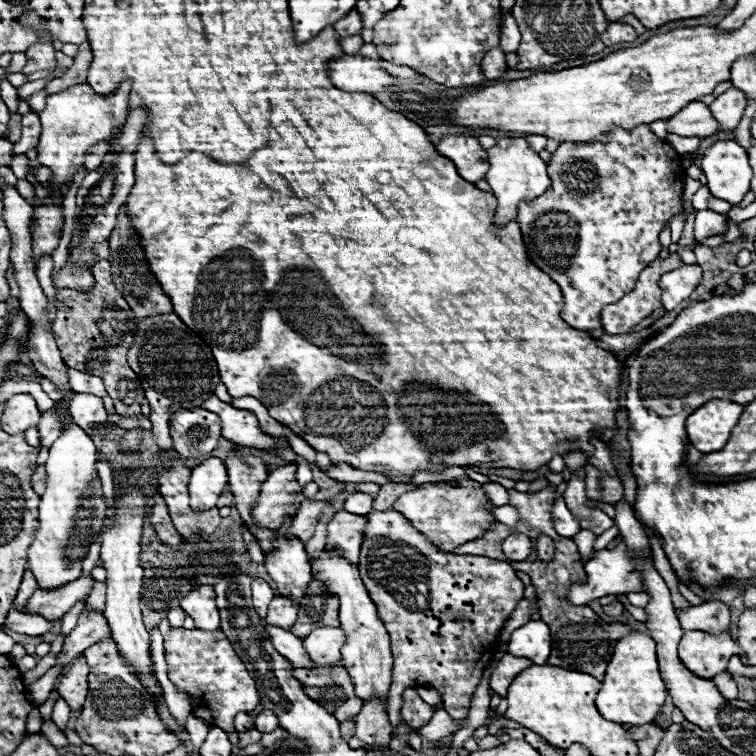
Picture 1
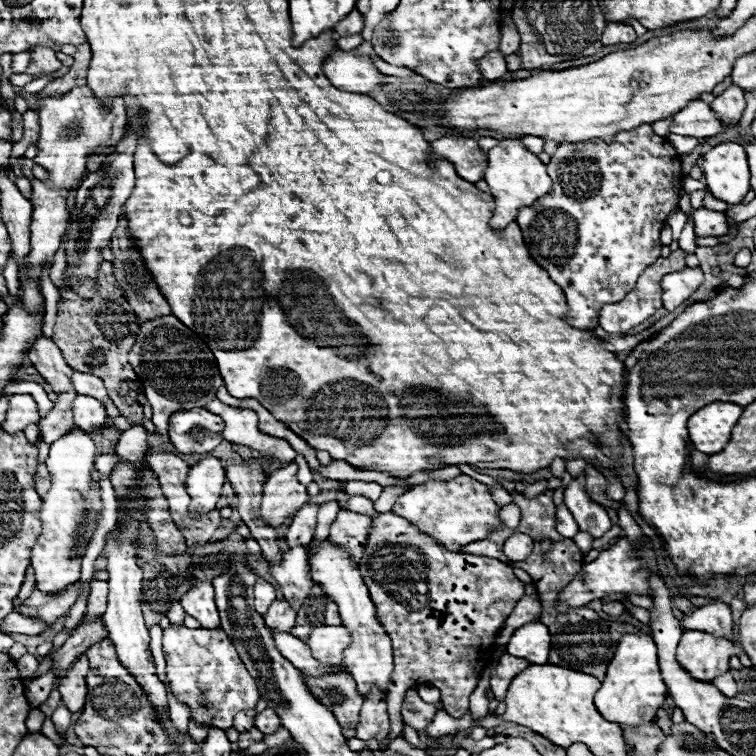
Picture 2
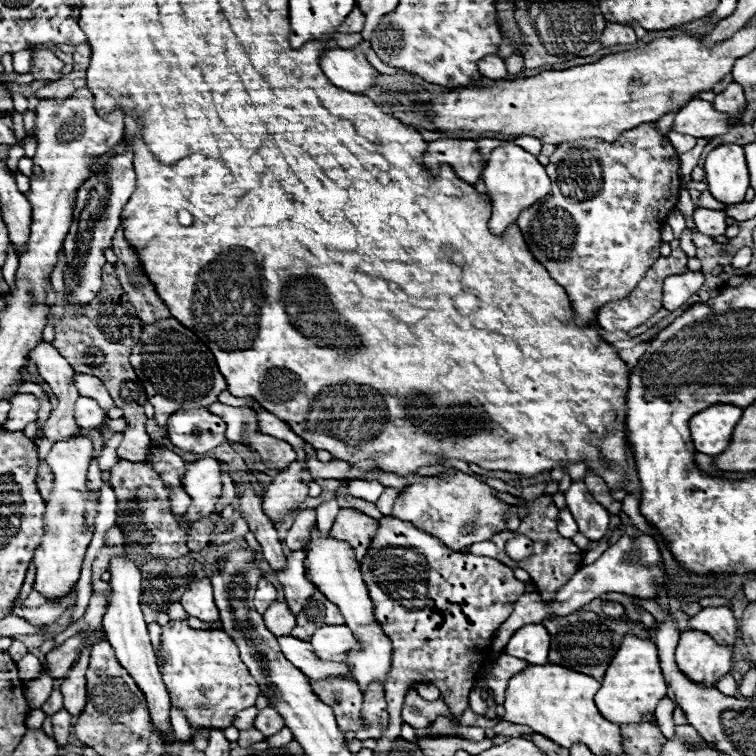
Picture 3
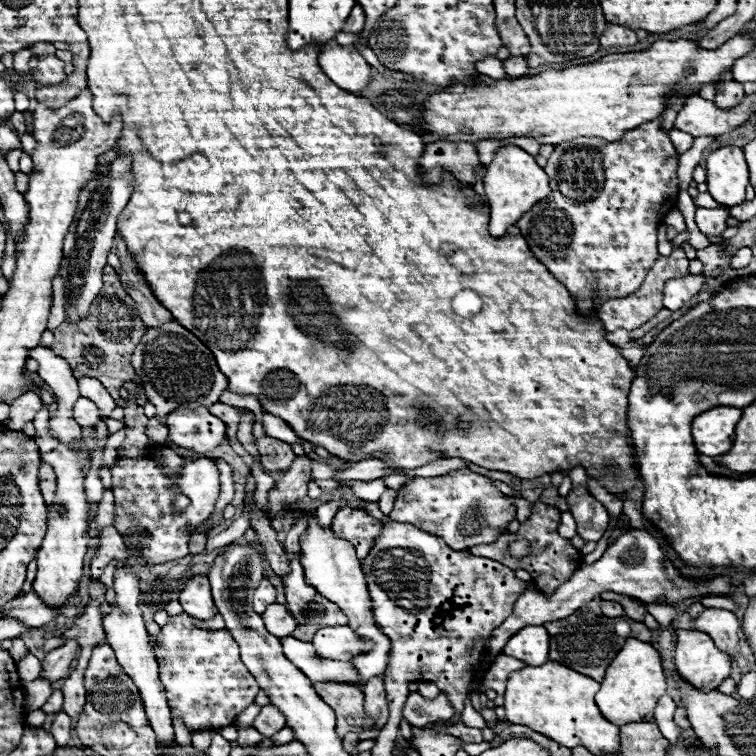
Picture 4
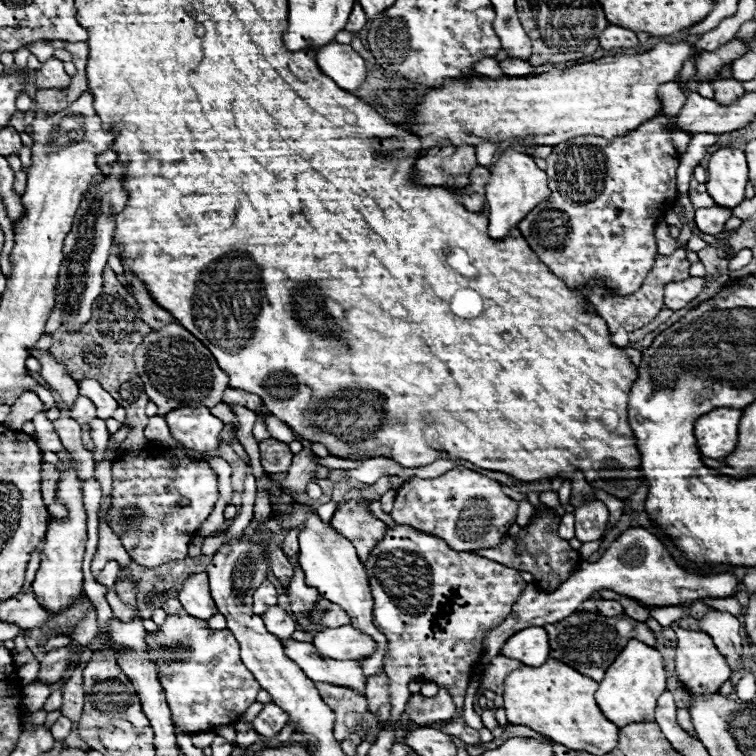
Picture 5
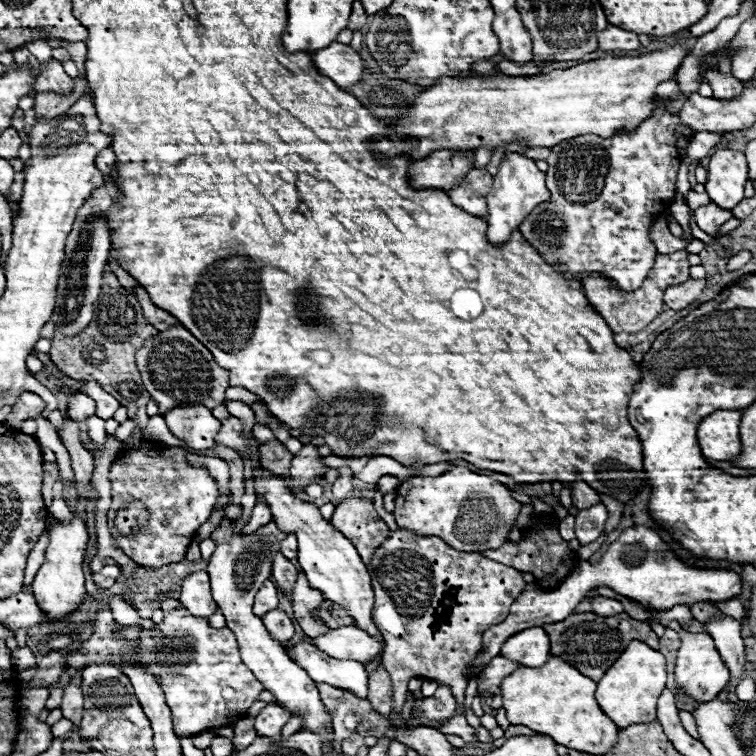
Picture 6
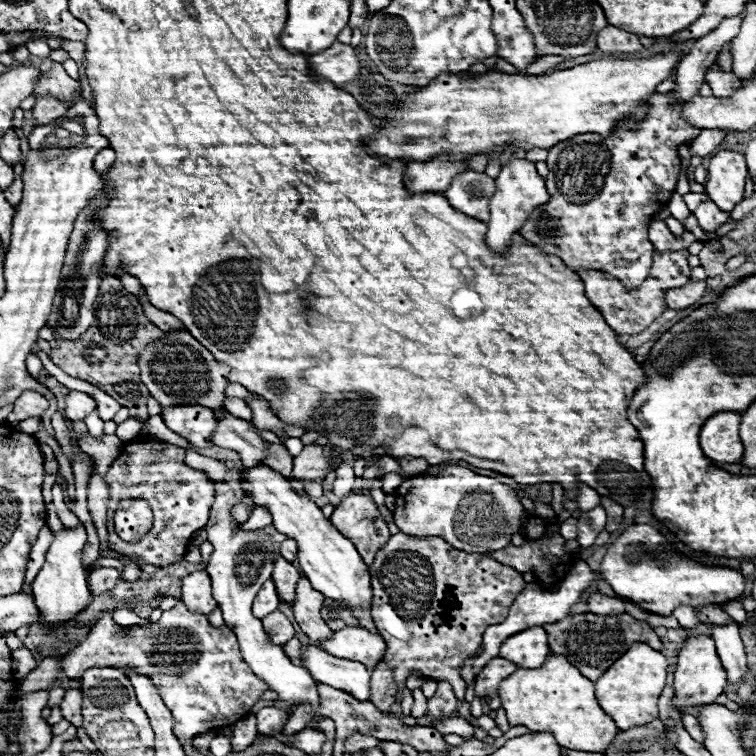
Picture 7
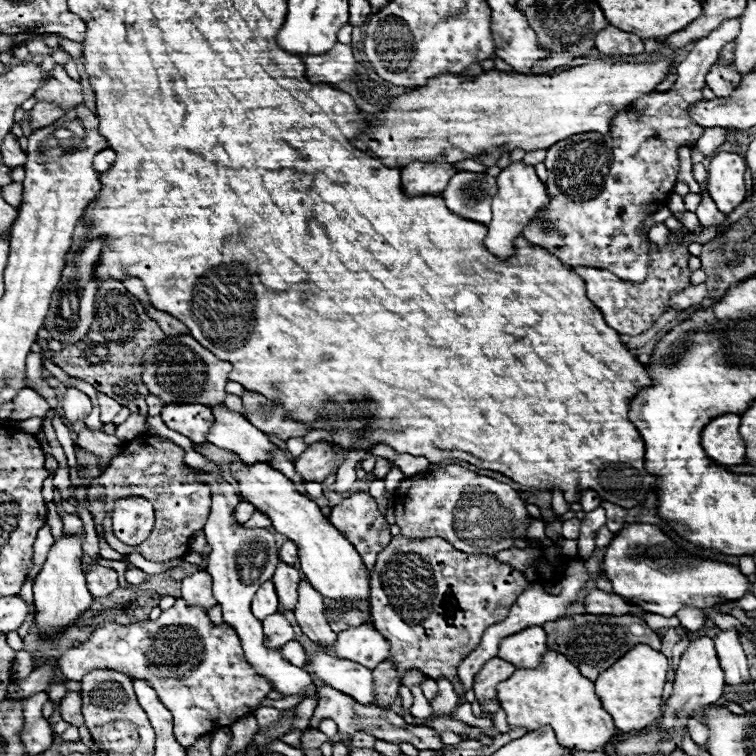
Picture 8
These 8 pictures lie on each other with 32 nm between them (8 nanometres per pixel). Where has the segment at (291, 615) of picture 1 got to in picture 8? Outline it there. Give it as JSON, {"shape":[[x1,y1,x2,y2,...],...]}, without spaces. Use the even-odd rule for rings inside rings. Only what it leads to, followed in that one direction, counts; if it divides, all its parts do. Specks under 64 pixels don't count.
{"shape":[[280,612,268,616,262,624,264,624,264,640,272,648,280,650,284,644,288,644,294,638,294,630,292,630,290,622]]}

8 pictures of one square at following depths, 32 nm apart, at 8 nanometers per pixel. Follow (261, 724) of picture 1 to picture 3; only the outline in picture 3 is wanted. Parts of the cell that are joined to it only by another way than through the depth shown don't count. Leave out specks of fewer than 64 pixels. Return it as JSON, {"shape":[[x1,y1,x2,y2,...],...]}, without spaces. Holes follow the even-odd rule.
{"shape":[[266,706,256,716,254,728,258,728,264,736,272,736,284,728,284,718,280,718,280,714,276,714,276,710,272,710,272,706]]}

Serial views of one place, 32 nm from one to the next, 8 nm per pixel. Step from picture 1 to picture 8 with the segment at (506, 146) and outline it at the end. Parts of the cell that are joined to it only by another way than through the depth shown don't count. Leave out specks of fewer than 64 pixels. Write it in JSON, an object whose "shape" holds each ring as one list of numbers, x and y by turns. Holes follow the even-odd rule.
{"shape":[[522,162,510,164,498,174,498,194,492,200,492,222,488,224,488,236,486,236,486,248,498,256,508,258,514,252,514,240,522,236,524,226,536,216,536,210,542,210,548,206,548,196,544,190,544,184,538,180,534,166,524,166]]}

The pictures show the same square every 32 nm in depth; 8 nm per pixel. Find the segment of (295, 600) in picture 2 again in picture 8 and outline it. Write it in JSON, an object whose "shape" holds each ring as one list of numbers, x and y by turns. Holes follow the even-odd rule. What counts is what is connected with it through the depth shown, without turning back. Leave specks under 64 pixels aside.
{"shape":[[306,580,300,582,298,592,300,592,300,598,298,598,294,614,296,614,296,620,302,628,302,632,314,644,318,644,322,650,328,650,328,646,332,646,332,642,336,642,336,632,332,632,332,628,328,626,328,622,324,618,322,596]]}

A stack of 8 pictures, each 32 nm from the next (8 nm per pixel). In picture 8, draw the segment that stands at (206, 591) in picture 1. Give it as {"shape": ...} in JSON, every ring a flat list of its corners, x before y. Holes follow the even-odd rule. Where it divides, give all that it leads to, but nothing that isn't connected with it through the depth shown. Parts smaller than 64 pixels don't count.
{"shape":[[194,572,182,580,182,598,188,604,198,604,204,610,210,610,216,600,212,596,212,578,208,572]]}

